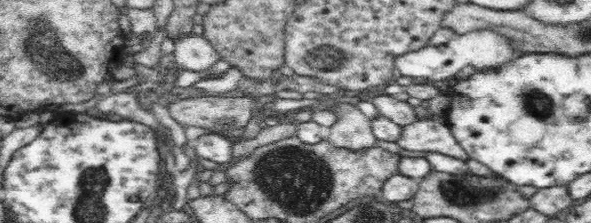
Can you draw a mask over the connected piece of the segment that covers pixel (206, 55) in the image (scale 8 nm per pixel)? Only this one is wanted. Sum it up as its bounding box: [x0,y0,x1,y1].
[172,34,221,72]

